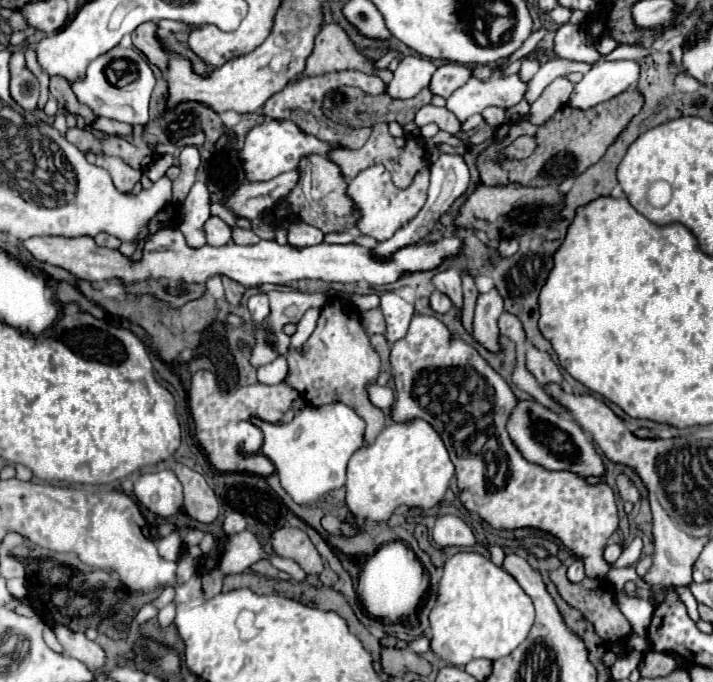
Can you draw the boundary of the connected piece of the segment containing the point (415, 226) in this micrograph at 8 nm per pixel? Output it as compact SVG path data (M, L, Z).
M442 154L434 164L430 164L430 172L432 172L432 178L430 178L430 190L428 190L428 200L424 204L424 208L418 212L418 216L408 222L404 228L400 228L400 232L396 232L392 236L392 240L386 240L386 242L380 242L380 244L374 244L372 252L374 256L378 258L386 258L388 254L392 254L396 248L402 248L402 246L410 246L410 244L418 244L422 242L428 232L432 230L432 226L438 222L438 218L450 208L450 204L462 196L468 188L468 180L470 180L470 172L468 172L468 166L464 164L462 156L450 156L450 154Z

